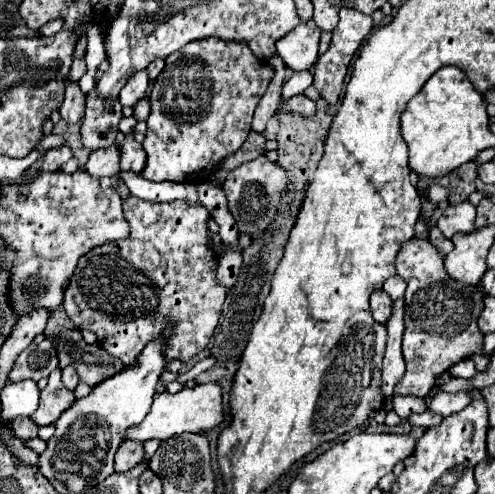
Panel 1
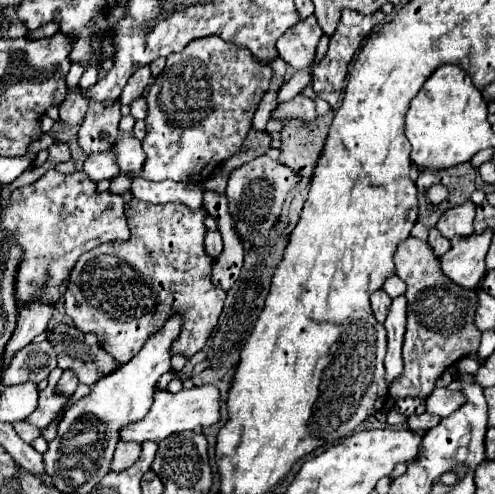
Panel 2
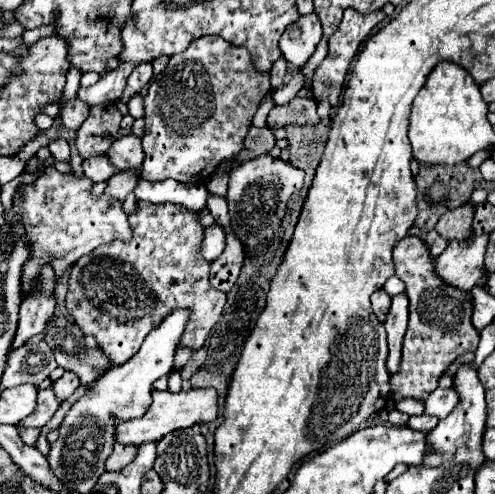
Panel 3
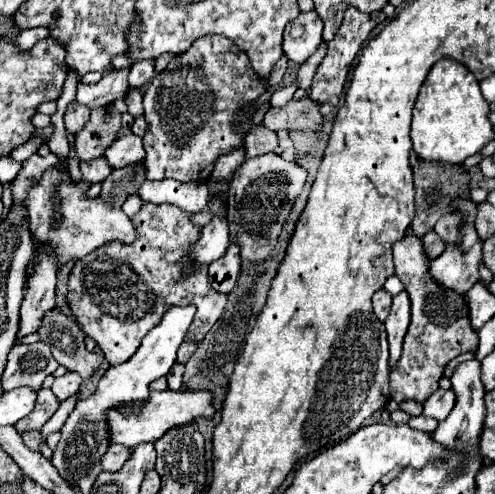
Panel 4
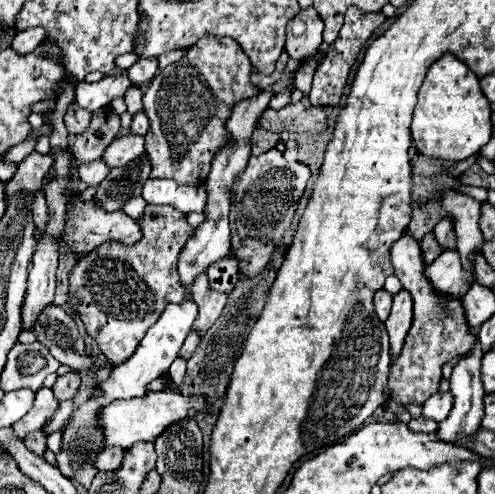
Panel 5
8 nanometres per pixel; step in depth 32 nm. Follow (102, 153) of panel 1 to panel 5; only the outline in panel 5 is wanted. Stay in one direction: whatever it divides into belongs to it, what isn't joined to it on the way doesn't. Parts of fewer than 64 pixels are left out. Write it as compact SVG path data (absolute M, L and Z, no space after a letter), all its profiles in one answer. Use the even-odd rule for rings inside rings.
M102 158L100 160L94 160L94 162L88 162L88 164L80 164L78 170L80 170L80 180L86 186L100 184L108 176L108 172L110 172L110 168L106 166L106 162Z

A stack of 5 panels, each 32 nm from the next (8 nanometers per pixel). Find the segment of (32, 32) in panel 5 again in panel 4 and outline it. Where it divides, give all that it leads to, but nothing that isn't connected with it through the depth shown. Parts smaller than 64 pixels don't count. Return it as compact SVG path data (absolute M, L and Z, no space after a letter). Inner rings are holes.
M30 28L30 30L22 30L20 38L16 38L16 46L18 48L32 48L38 40L50 36L48 28Z

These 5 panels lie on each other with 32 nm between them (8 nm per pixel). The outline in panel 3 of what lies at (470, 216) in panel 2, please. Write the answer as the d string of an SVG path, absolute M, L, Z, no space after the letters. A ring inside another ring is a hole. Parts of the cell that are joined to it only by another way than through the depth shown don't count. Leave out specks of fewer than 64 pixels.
M466 202L460 208L444 212L436 224L436 230L446 240L454 240L454 238L464 240L468 234L472 234L472 218L474 218L474 206Z

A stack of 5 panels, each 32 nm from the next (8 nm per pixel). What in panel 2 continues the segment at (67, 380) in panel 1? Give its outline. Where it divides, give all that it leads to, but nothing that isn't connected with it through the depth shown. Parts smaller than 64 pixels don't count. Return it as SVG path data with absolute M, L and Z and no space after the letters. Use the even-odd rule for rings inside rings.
M64 370L62 378L60 378L60 384L58 384L58 390L66 392L66 394L74 394L76 386L78 386L78 376L72 370Z

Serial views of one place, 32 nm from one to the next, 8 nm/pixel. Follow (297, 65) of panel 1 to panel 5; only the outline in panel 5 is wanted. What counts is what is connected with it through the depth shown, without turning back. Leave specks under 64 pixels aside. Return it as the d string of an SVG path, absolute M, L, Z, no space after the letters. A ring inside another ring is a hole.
M314 8L302 10L296 18L292 18L286 26L286 44L284 50L296 62L304 62L312 56L322 42L324 22L320 20Z

